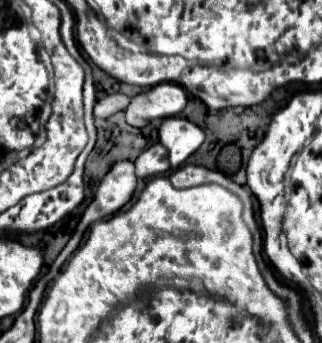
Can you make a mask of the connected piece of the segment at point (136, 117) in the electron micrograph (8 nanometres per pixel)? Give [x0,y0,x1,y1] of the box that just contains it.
[125,84,187,126]

